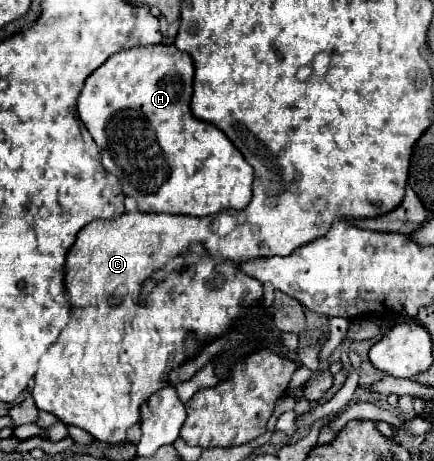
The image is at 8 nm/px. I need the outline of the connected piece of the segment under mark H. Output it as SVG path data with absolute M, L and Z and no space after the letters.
M156 44L156 46L138 46L138 48L130 48L130 50L122 50L118 54L114 54L104 66L100 66L98 70L94 70L88 80L82 84L80 96L78 96L78 114L80 120L86 124L88 132L92 134L94 142L100 148L100 160L102 166L106 168L106 172L114 174L126 196L136 198L138 202L138 210L140 212L168 212L168 214L188 214L188 216L208 216L208 214L216 214L228 208L244 208L250 198L252 198L252 182L254 182L254 170L252 166L244 160L244 156L238 152L238 148L224 136L224 132L220 132L216 126L208 124L206 120L198 120L192 116L190 108L188 108L188 96L192 96L192 78L194 78L194 64L192 58L186 52L180 52L174 44Z

